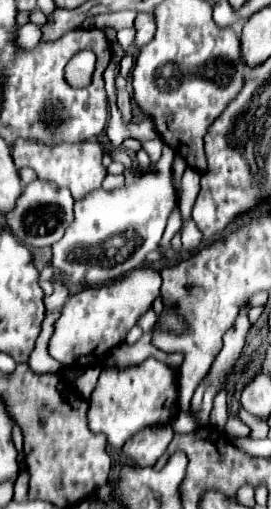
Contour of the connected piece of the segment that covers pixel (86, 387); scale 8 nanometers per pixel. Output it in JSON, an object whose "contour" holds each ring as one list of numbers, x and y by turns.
{"contour":[[88,367,88,369,86,369,86,373,74,381,76,391,78,391,84,399,88,399,88,397,90,397,90,393,92,393,92,389,94,389,94,385,96,385,98,373,100,373,100,367,96,367,96,369,90,369,90,367]]}

